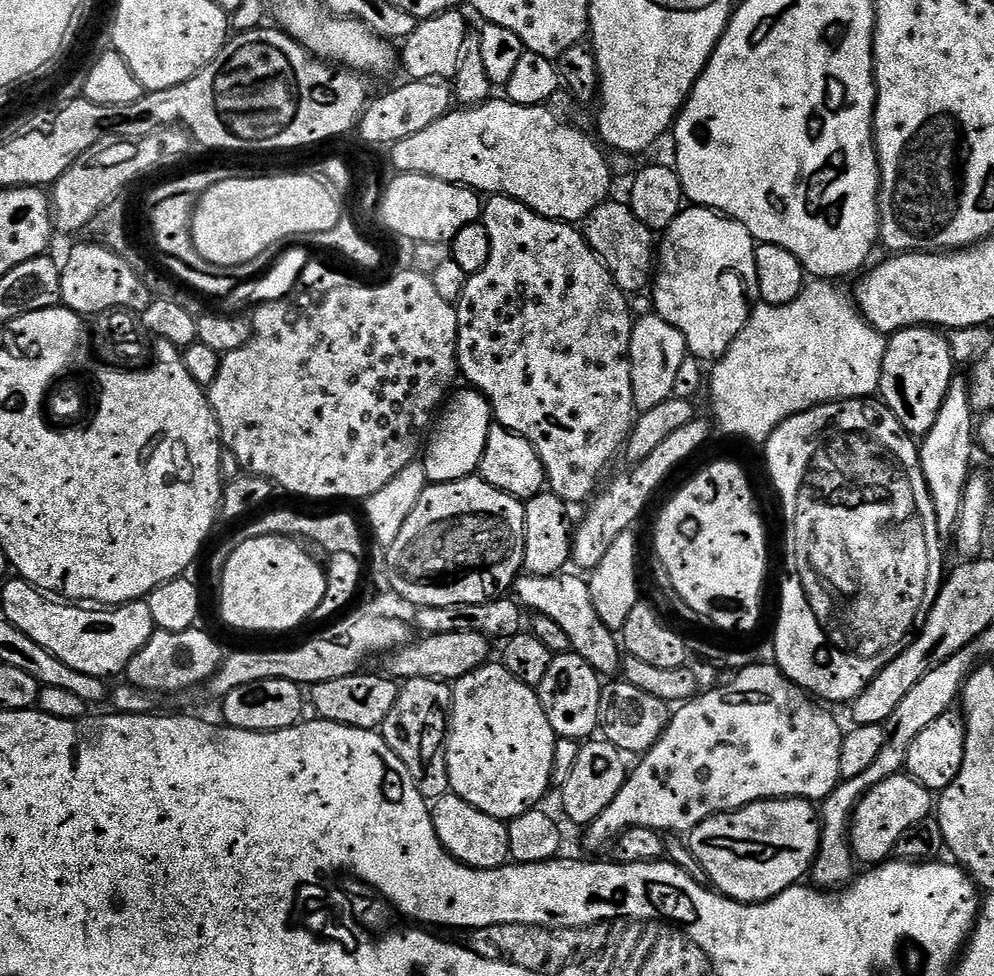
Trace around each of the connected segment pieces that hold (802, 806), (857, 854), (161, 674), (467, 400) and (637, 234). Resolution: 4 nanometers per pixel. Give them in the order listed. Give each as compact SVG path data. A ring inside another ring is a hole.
M759 800L737 812L720 812L710 817L692 829L687 840L693 858L712 879L710 884L715 891L740 904L761 904L801 883L809 875L820 844L818 812L807 800Z
M907 774L891 776L880 782L860 799L852 812L850 843L853 857L864 866L883 864L896 851L898 838L918 822L929 819L934 808L934 796Z
M193 626L184 632L155 631L142 646L142 650L128 663L126 669L127 683L141 688L149 694L156 692L184 692L187 688L207 685L218 670L222 659L220 644L200 626Z
M464 386L460 396L455 396L451 397L452 404L450 400L443 405L444 420L435 421L434 434L426 440L426 467L428 479L433 484L449 484L451 480L473 475L480 467L480 460L484 457L484 443L494 427L492 407L475 388Z
M605 202L594 209L583 221L584 239L592 248L592 253L599 258L614 282L625 294L640 292L649 287L654 276L654 261L658 256L658 244L652 229L648 228L632 212L627 203L612 204ZM653 264L653 268L652 268Z

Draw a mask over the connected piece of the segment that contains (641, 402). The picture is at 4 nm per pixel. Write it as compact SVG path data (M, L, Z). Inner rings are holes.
M649 314L635 321L630 334L630 382L632 383L632 402L637 413L651 410L654 406L666 402L673 395L674 381L684 359L690 353L686 346L686 338L670 326L662 317Z

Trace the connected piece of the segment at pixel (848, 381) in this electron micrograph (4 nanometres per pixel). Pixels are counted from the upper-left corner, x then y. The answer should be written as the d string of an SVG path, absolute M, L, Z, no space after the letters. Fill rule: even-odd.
M813 279L805 283L804 288L794 298L794 302L785 304L766 304L757 303L752 309L750 318L746 326L734 338L734 342L726 350L726 354L720 357L711 365L712 368L712 412L716 415L716 424L728 436L741 436L744 440L753 440L757 446L771 441L774 430L780 427L782 422L786 422L791 416L797 416L803 412L810 412L820 404L839 404L843 400L867 400L875 397L880 390L880 379L882 378L882 358L886 354L888 345L885 333L879 332L877 328L872 328L866 322L866 318L860 314L859 308L856 307L853 297L848 296L842 289L836 288L835 283Z

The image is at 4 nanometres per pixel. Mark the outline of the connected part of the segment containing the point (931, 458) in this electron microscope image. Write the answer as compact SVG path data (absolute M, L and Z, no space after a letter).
M953 379L950 390L942 402L942 410L938 410L938 418L934 418L934 426L919 441L920 469L932 495L936 511L936 525L942 534L955 529L958 510L961 506L962 490L970 475L968 467L972 464L972 444L974 448L974 409L968 393L969 381Z

